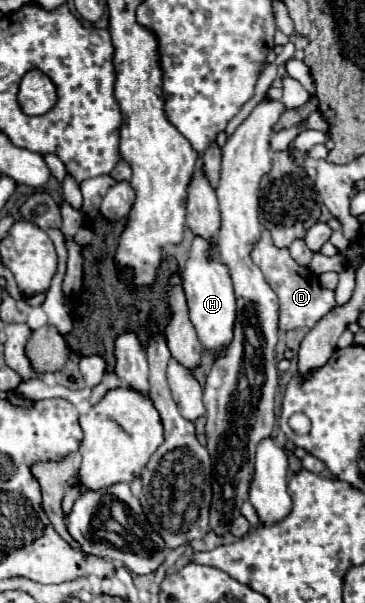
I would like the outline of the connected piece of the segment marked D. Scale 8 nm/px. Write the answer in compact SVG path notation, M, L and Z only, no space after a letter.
M263 229L259 245L251 251L251 259L253 263L263 271L263 275L267 277L267 283L271 285L271 289L277 293L279 297L279 329L289 331L289 329L313 329L315 323L325 317L331 309L337 307L335 303L335 293L329 289L323 289L317 281L317 277L305 269L299 267L287 249L275 249L275 245L271 245L271 235L267 233L267 229Z

